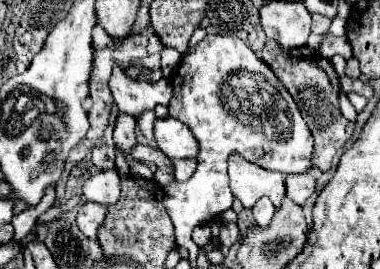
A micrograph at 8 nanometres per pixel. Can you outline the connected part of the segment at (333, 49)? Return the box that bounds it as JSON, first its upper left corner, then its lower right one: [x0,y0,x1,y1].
[319,36,353,60]

